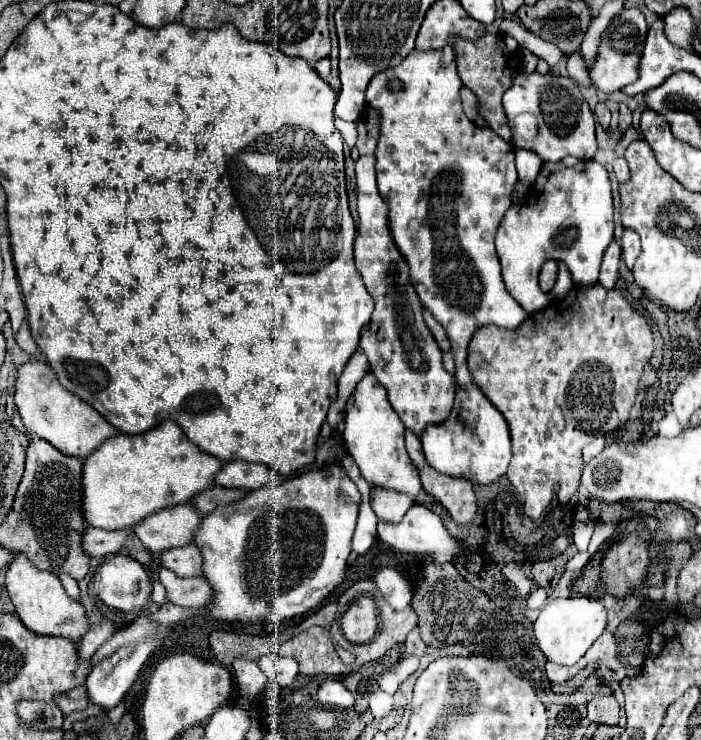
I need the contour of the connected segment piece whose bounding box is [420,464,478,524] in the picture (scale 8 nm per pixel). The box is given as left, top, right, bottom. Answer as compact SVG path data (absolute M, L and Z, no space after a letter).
M428 464L422 466L420 474L422 486L428 494L432 494L452 516L456 524L468 524L476 516L476 496L472 484L462 478L454 478L450 474L438 474Z

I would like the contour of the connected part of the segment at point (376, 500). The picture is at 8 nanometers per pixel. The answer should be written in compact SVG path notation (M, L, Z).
M370 490L370 506L376 512L378 520L400 522L410 506L414 506L414 498L394 490Z

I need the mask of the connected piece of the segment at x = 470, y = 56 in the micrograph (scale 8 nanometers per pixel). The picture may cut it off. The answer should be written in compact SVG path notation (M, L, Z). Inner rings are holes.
M484 34L478 40L454 38L454 54L458 64L458 74L462 84L468 86L480 104L480 116L488 122L488 126L500 134L504 140L512 138L512 130L506 122L506 114L502 110L502 94L512 86L514 74L520 72L520 50L504 50L504 38L496 34Z

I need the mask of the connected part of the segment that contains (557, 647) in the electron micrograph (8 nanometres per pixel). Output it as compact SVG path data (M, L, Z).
M556 598L550 604L546 604L536 622L534 622L534 636L538 640L538 648L546 656L546 660L560 664L560 666L572 666L576 664L586 650L594 644L594 640L604 632L606 628L608 612L602 606L602 602L594 598Z

